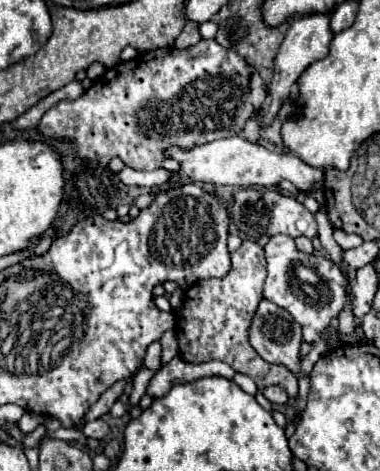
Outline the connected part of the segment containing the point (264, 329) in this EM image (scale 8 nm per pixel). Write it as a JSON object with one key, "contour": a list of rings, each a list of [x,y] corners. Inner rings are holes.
{"contour":[[[267,299],[261,301],[253,325],[251,325],[251,345],[269,363],[285,365],[293,375],[301,373],[301,327]]]}

